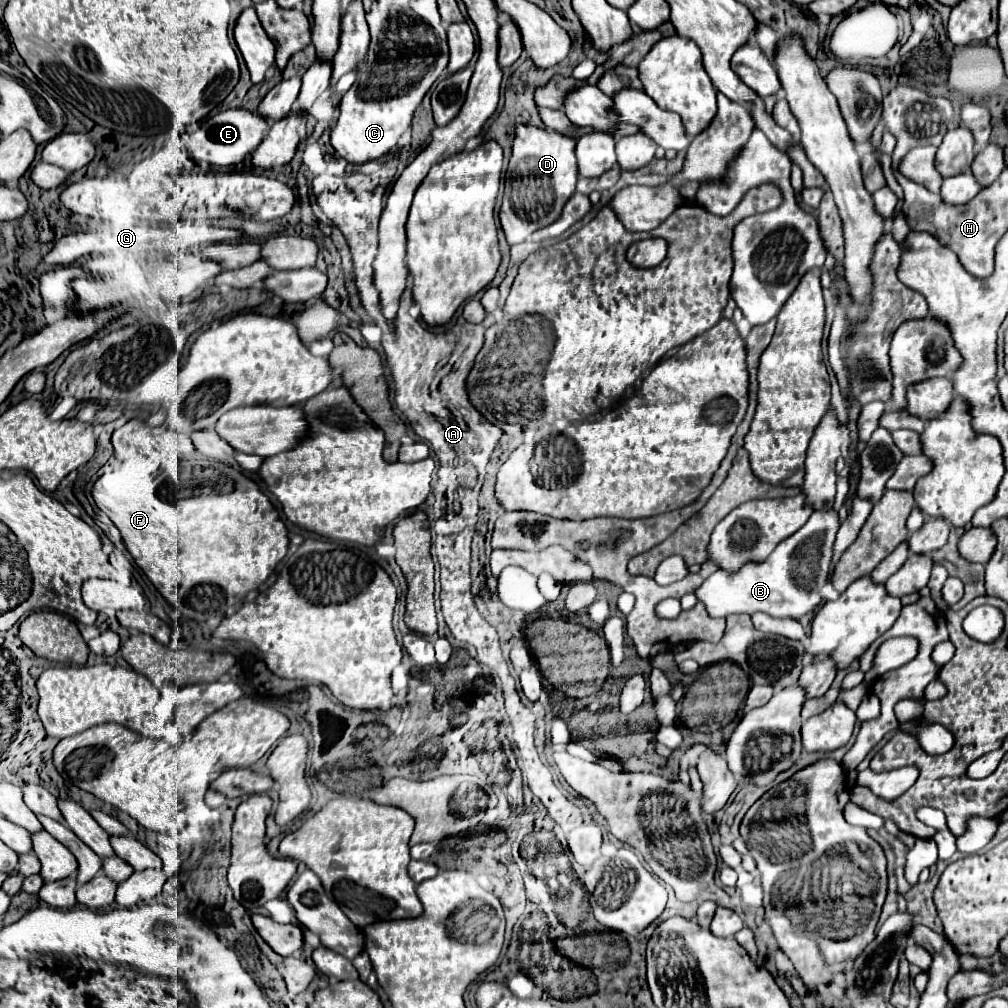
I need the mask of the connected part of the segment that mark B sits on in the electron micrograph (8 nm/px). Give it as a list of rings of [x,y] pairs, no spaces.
[[[835,510],[815,512],[803,528],[785,538],[767,560],[747,562],[737,572],[717,570],[695,592],[705,604],[709,616],[725,618],[731,614],[765,612],[777,618],[801,618],[817,608],[821,602],[819,588],[827,584],[827,570],[833,556],[833,542],[839,530],[839,516]]]

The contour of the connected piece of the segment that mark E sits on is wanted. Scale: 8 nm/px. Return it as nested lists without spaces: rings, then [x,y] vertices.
[[[225,110],[215,114],[213,118],[205,120],[203,126],[191,134],[189,138],[189,152],[193,154],[195,160],[203,160],[215,166],[231,166],[231,164],[239,164],[245,160],[247,154],[251,154],[257,144],[261,144],[265,132],[269,130],[269,124],[263,116],[259,116],[257,112],[251,110]]]

